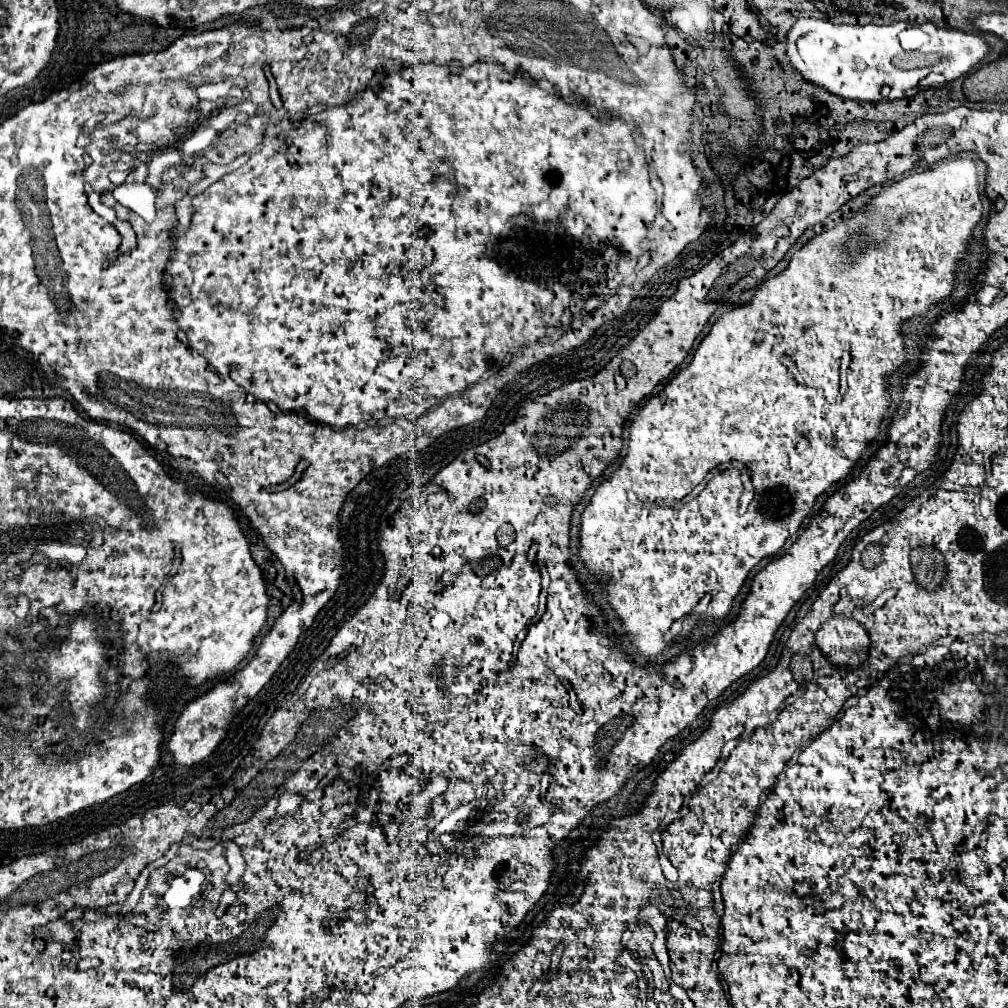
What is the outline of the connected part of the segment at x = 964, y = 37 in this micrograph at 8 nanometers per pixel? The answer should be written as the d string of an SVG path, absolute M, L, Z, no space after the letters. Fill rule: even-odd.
M800 18L796 24L788 30L786 36L786 58L792 64L796 72L802 74L806 82L812 82L840 98L850 100L866 100L866 102L880 102L880 86L888 84L890 96L888 100L912 96L916 92L916 86L930 88L930 86L942 86L946 82L952 82L960 78L962 74L970 72L990 50L988 44L974 34L966 34L954 28L938 28L934 24L913 25L908 22L892 22L886 26L866 24L866 26L852 26L852 24L832 24L828 20L820 18Z

